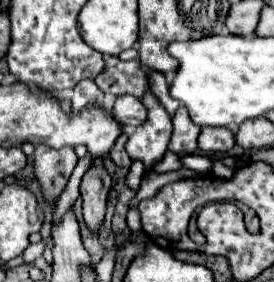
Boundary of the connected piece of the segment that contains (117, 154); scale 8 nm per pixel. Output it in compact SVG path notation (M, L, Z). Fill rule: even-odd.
M123 134L123 136L115 142L115 146L111 148L111 152L109 152L109 158L111 158L117 166L121 166L121 168L129 168L129 166L131 166L131 158L129 158L127 152L125 152L125 142L127 142L127 140L127 134Z

